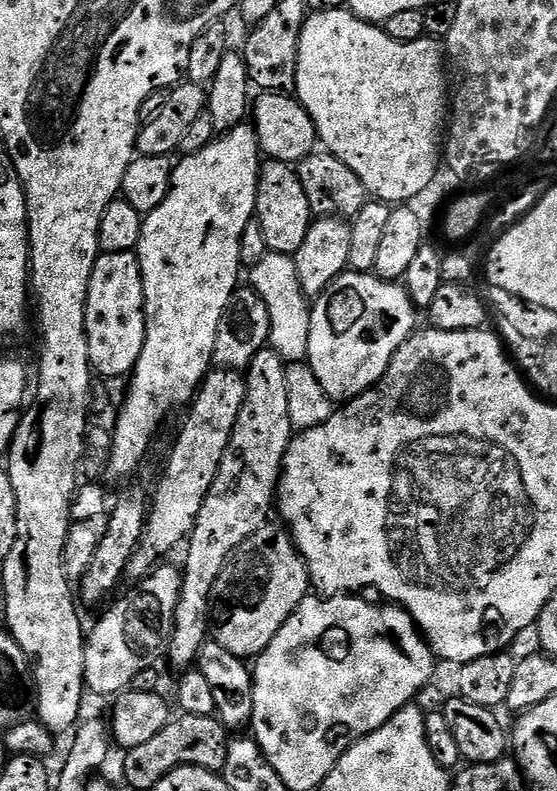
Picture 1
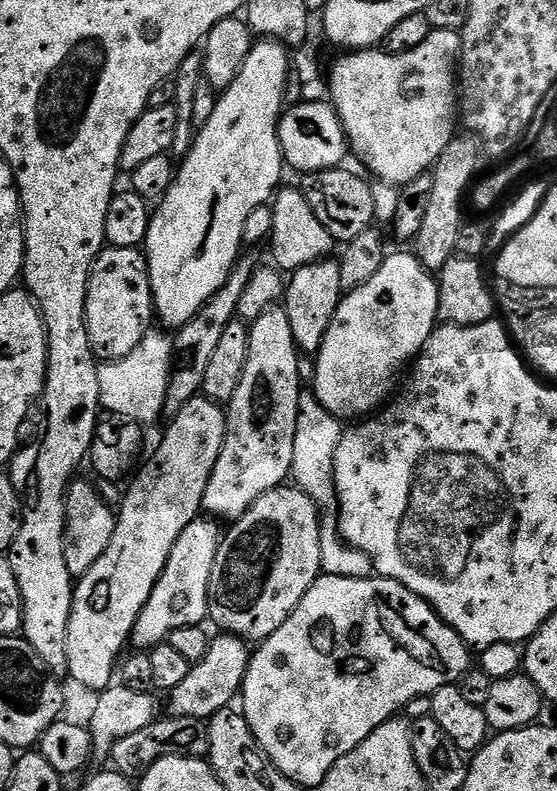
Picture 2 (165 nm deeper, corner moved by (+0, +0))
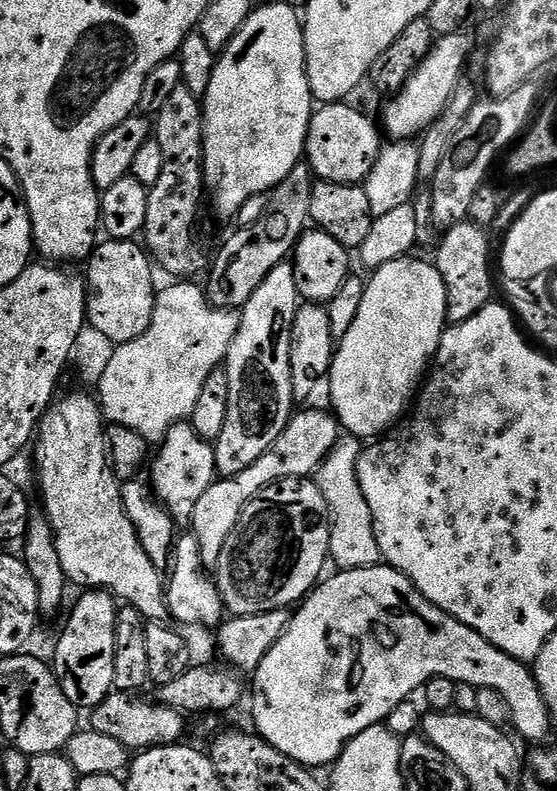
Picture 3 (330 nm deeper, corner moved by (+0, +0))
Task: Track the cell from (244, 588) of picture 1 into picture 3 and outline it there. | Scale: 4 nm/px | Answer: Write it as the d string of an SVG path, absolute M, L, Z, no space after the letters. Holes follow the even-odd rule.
M315 479L283 480L262 490L248 503L246 510L242 510L238 526L234 526L230 538L226 538L222 546L222 554L218 554L214 579L225 609L232 616L253 616L299 605L325 575L324 563L327 565L330 560L331 529L332 515Z

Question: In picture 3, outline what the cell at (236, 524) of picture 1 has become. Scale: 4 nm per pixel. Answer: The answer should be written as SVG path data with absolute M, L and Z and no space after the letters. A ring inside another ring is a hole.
M285 262L266 274L266 282L250 294L250 302L239 313L240 325L226 357L230 410L226 410L226 426L214 442L216 471L221 477L242 474L246 466L254 466L278 442L278 434L292 420L294 386L290 374L290 342L300 303L295 267Z

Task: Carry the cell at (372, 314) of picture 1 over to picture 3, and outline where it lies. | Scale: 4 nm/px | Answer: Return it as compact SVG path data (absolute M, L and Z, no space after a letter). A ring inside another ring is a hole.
M412 259L386 262L371 273L372 281L369 279L365 283L362 306L358 306L358 318L354 318L354 326L350 326L338 341L332 369L326 377L326 389L332 395L331 411L349 435L361 440L377 439L405 419L432 361L436 359L448 324L448 299L442 274L435 263Z

